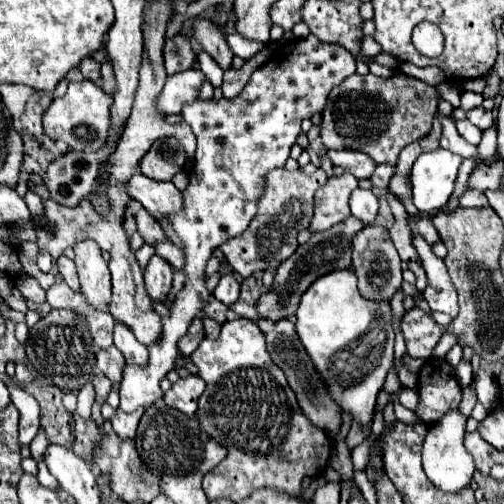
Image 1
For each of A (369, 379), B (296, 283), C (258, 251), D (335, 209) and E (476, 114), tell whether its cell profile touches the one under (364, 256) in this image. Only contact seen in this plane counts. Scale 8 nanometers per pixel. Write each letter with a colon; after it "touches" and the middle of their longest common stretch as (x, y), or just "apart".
A: touches (360, 291)
B: touches (351, 245)
C: apart
D: apart
E: apart

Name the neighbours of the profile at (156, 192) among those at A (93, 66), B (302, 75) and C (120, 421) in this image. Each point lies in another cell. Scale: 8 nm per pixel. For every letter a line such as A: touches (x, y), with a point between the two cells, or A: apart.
A: apart
B: touches (182, 207)
C: apart

